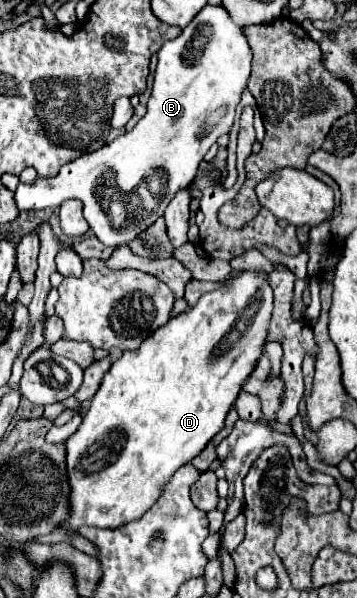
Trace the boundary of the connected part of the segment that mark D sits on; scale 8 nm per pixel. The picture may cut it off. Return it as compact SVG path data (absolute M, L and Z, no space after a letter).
M244 271L240 277L236 277L236 281L230 281L230 285L226 285L226 289L218 289L214 293L202 295L198 305L190 307L182 315L170 319L166 325L156 329L146 341L142 341L138 351L124 351L124 355L112 363L110 371L104 375L104 379L100 383L100 389L96 391L96 395L90 401L90 407L82 419L82 425L64 443L66 445L68 483L70 483L70 499L68 499L70 517L64 523L60 523L60 527L68 527L72 533L76 533L84 525L88 525L88 527L120 527L120 525L126 525L126 523L142 517L158 501L158 497L162 495L162 489L172 479L176 469L180 469L182 465L190 463L196 455L200 455L202 449L208 445L208 441L222 429L226 413L230 411L232 403L236 401L236 397L242 389L242 381L246 381L248 373L254 369L258 357L262 355L264 339L266 339L266 325L270 321L270 309L272 309L272 289L270 289L270 285L266 285L266 277L262 277L262 273Z

